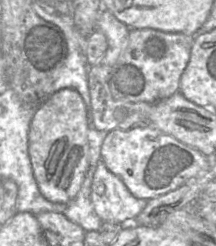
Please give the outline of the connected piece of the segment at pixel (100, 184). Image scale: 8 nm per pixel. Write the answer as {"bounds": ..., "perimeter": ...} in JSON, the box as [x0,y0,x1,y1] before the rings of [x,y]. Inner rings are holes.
{"bounds":[91,161,147,224],"perimeter":[[[101,161],[92,165],[91,201],[102,222],[134,224],[147,201],[135,197],[124,182]]]}

